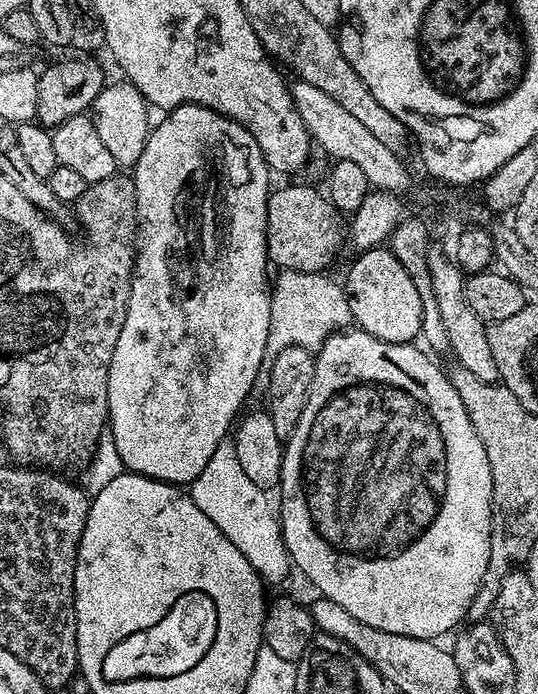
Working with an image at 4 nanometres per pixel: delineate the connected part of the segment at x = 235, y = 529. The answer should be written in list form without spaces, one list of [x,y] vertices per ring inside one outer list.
[[[231,439],[223,440],[214,450],[214,458],[206,462],[206,470],[198,474],[190,485],[190,495],[194,506],[246,554],[246,562],[254,566],[265,585],[280,584],[288,575],[293,575],[294,565],[284,545],[284,535],[280,529],[280,517],[268,505],[269,493],[263,492],[242,470],[236,457],[236,446]]]

